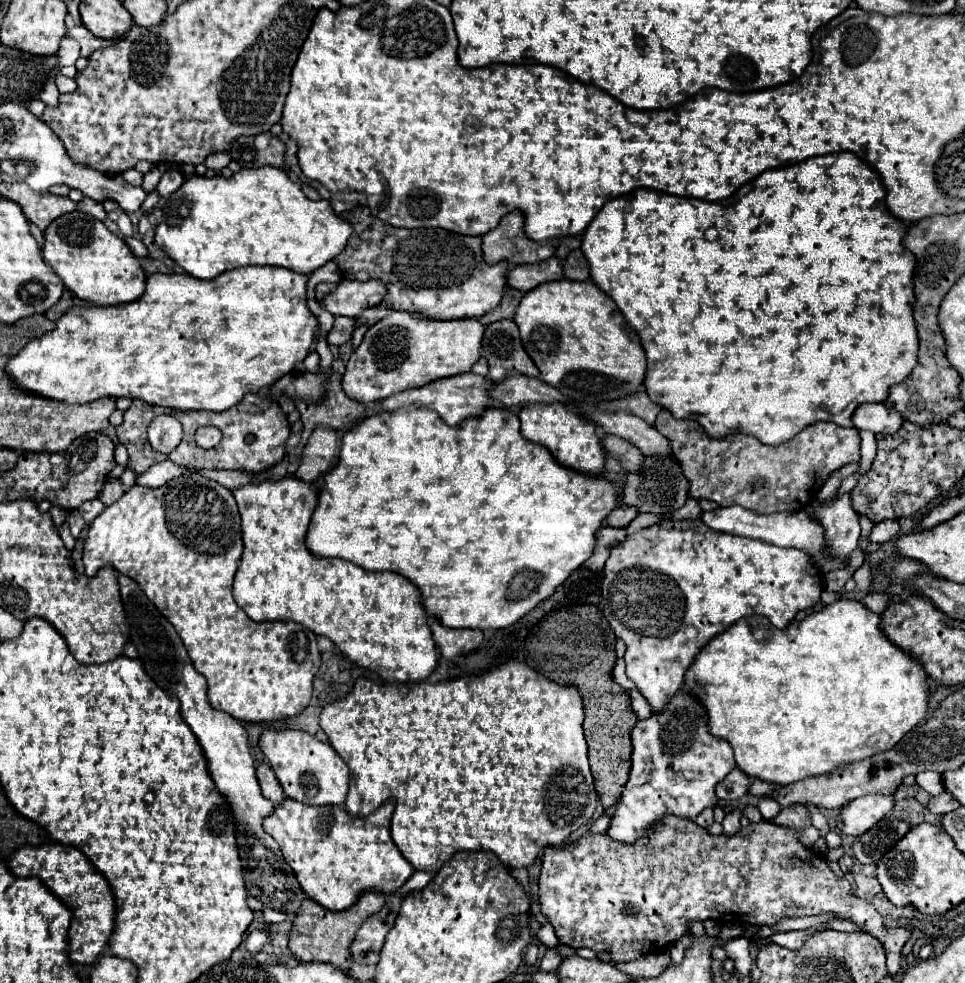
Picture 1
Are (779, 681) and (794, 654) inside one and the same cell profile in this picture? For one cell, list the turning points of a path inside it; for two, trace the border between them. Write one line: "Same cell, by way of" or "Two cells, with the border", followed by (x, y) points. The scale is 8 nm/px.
Same cell, by way of (789, 673)

